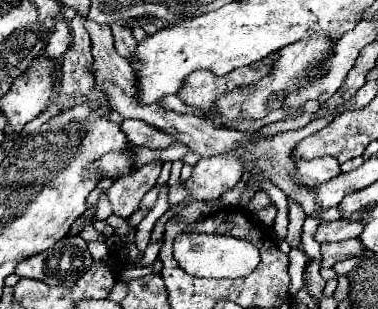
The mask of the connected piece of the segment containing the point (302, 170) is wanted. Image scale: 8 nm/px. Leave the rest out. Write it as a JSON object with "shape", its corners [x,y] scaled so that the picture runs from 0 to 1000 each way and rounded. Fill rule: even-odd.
{"shape":[[[844,511],[823,524],[780,518],[780,537],[786,537],[786,583],[796,583],[807,602],[870,589],[881,570],[902,563],[897,524],[881,511]]]}

